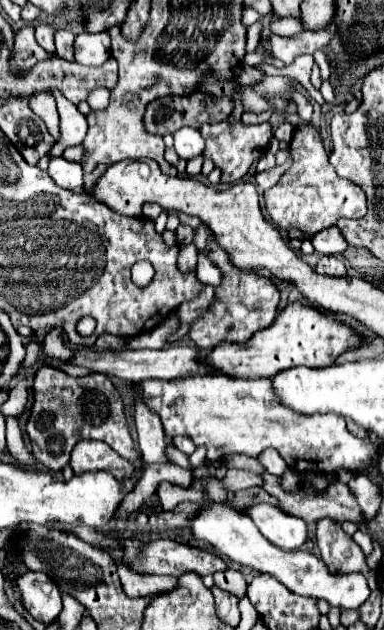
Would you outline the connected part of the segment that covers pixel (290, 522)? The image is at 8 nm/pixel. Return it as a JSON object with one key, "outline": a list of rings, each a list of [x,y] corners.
{"outline":[[[259,503],[259,505],[247,507],[245,513],[253,519],[253,523],[261,531],[261,535],[265,539],[269,539],[273,545],[277,545],[279,549],[285,549],[285,551],[293,549],[295,551],[307,539],[305,521],[295,515],[285,513],[279,507]]]}

